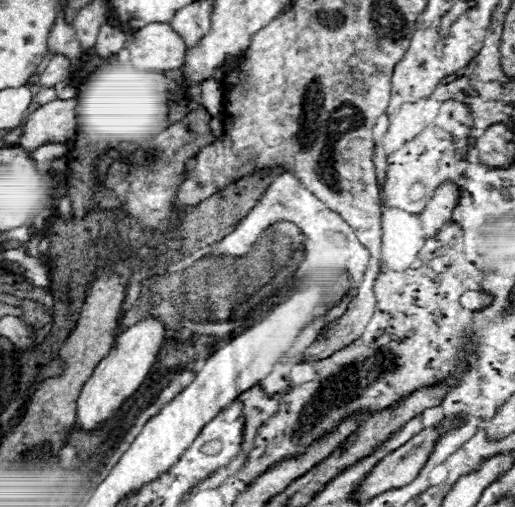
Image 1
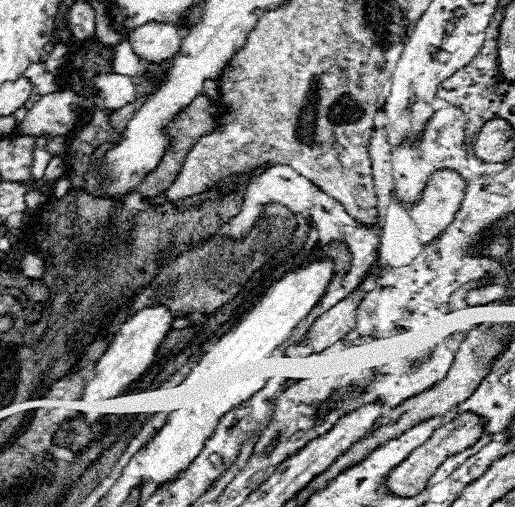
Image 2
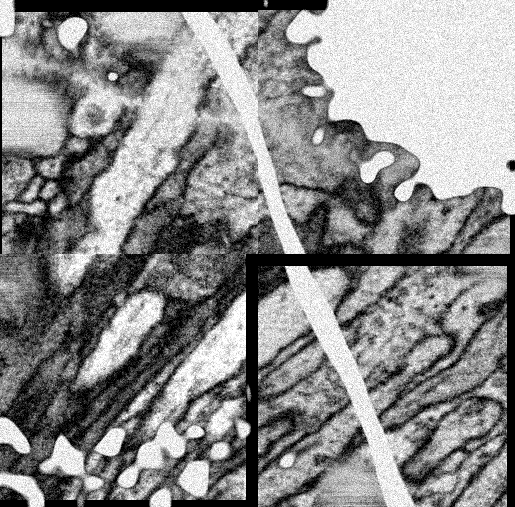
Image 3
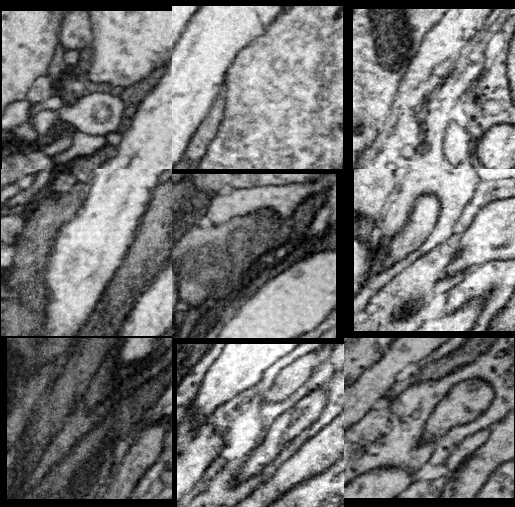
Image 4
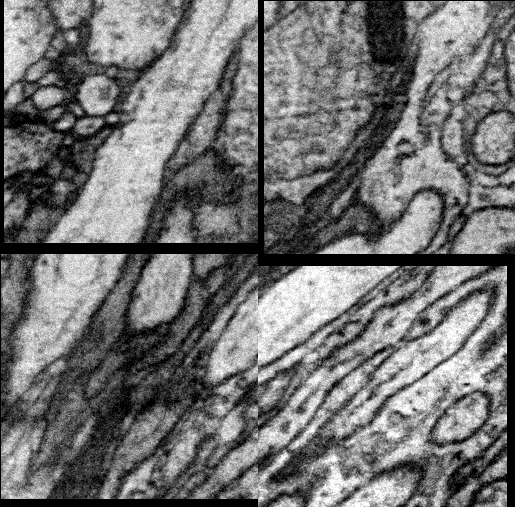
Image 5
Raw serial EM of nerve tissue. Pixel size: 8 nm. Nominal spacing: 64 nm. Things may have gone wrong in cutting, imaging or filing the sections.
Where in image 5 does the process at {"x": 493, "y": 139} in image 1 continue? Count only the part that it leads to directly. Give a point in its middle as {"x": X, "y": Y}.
{"x": 495, "y": 142}

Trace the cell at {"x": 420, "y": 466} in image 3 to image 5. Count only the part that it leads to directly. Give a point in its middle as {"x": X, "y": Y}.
{"x": 465, "y": 416}

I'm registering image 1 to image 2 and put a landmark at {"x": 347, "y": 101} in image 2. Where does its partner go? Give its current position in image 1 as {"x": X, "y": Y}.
{"x": 348, "y": 107}

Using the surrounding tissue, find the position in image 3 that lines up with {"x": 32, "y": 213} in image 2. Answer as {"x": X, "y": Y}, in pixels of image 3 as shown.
{"x": 27, "y": 235}

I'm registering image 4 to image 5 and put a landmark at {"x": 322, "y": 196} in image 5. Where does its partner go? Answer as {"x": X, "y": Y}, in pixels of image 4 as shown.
{"x": 308, "y": 200}

